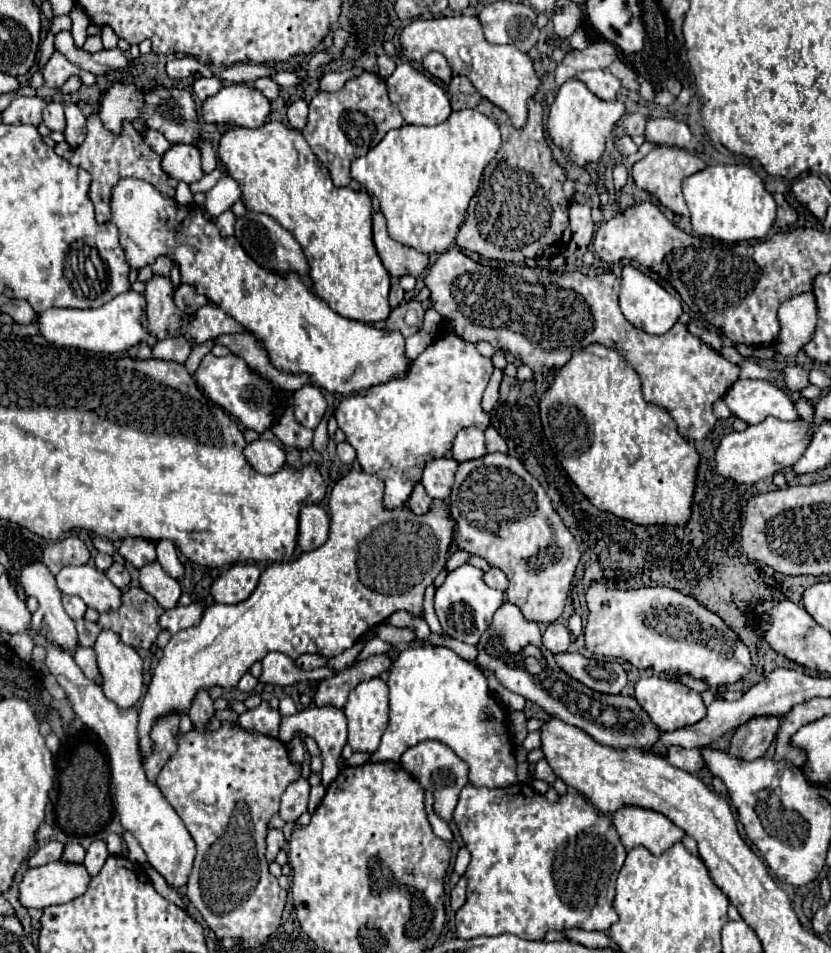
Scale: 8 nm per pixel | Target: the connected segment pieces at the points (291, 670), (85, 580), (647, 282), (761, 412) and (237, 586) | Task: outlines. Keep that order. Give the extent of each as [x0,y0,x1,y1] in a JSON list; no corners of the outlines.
[[261,653,333,687],[57,563,121,613],[619,265,683,335],[723,379,799,425],[211,565,259,603]]

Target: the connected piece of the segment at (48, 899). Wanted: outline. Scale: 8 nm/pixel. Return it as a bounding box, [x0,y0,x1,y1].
[19,861,91,909]

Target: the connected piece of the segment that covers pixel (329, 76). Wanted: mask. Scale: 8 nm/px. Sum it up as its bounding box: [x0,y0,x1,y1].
[319,67,363,91]

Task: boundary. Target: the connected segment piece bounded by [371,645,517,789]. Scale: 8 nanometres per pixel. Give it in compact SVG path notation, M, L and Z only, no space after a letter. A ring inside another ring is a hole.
M419 645L411 647L393 661L389 669L389 725L383 733L379 749L371 755L373 763L379 761L399 761L399 757L413 745L435 739L445 743L449 749L453 749L467 765L469 765L469 781L477 787L507 787L517 781L515 769L515 753L513 743L509 735L509 721L505 709L495 701L495 697L489 691L485 673L471 661L463 661L455 651L447 647L433 647L433 645Z

